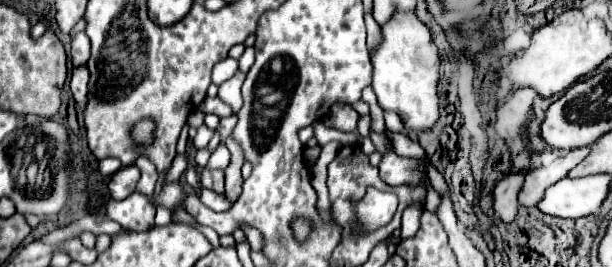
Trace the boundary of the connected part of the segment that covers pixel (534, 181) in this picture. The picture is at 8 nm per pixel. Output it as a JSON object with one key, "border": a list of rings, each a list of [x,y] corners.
{"border":[[[588,146],[586,148],[576,148],[576,150],[570,150],[564,158],[554,160],[550,166],[540,166],[540,168],[526,170],[524,172],[524,184],[518,192],[518,204],[520,206],[538,204],[544,190],[548,186],[552,186],[554,182],[562,180],[568,174],[568,170],[572,170],[588,152],[590,152]]]}

